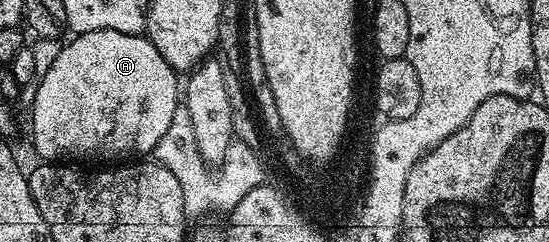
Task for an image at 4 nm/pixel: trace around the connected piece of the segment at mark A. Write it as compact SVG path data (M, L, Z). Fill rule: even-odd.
M89 31L70 38L68 45L64 44L59 50L53 67L38 78L34 86L35 97L29 103L31 109L31 141L35 144L35 153L47 163L127 163L144 155L154 154L157 143L161 143L161 135L169 131L169 123L173 123L173 115L181 108L181 81L178 81L177 70L169 67L165 59L161 59L161 51L153 47L146 35L134 33L125 35L121 31Z

